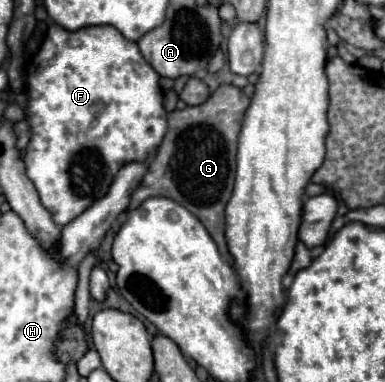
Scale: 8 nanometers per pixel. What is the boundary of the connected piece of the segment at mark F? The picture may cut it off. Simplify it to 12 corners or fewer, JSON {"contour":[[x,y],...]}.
{"contour":[[50,25],[26,175],[58,227],[166,133],[112,25]]}

